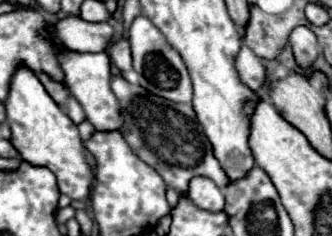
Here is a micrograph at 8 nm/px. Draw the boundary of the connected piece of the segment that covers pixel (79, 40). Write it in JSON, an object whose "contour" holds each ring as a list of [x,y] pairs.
{"contour":[[[80,17],[60,19],[56,23],[56,31],[66,47],[80,53],[86,53],[86,51],[98,53],[106,49],[106,45],[114,35],[114,29],[108,23],[90,23]]]}

